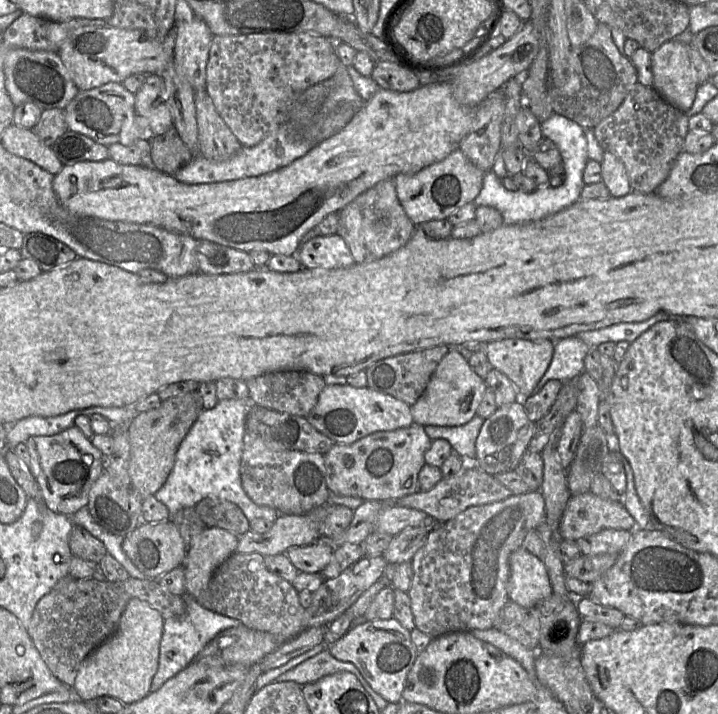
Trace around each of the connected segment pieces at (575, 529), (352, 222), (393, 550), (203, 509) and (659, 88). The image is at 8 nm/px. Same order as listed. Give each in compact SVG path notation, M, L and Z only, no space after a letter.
M590 491L570 496L558 529L560 539L576 541L604 529L633 531L636 522L619 500L603 499Z
M393 178L378 182L358 195L339 214L339 234L348 245L355 263L380 259L401 248L412 236L416 225L401 206Z
M428 517L421 525L407 528L393 537L382 555L388 565L411 561L416 552L425 544L429 535L443 523Z
M215 496L198 502L194 509L199 518L210 528L220 528L241 536L250 530L250 523L234 503Z
M672 39L652 53L654 89L683 113L691 108L698 87L689 57L689 46Z

